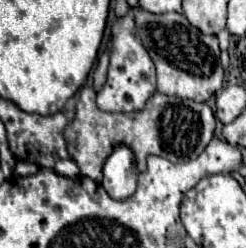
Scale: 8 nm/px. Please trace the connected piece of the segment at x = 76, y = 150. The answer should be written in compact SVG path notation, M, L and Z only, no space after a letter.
M89 85L81 89L75 107L75 121L65 129L71 159L77 163L81 175L93 179L95 183L101 181L101 167L105 165L109 151L113 151L113 147L121 143L133 151L139 171L145 171L149 155L165 157L173 163L197 159L197 155L201 155L201 151L207 147L215 131L215 117L207 103L153 93L147 99L145 107L139 111L105 113L97 109L95 95L95 89Z

